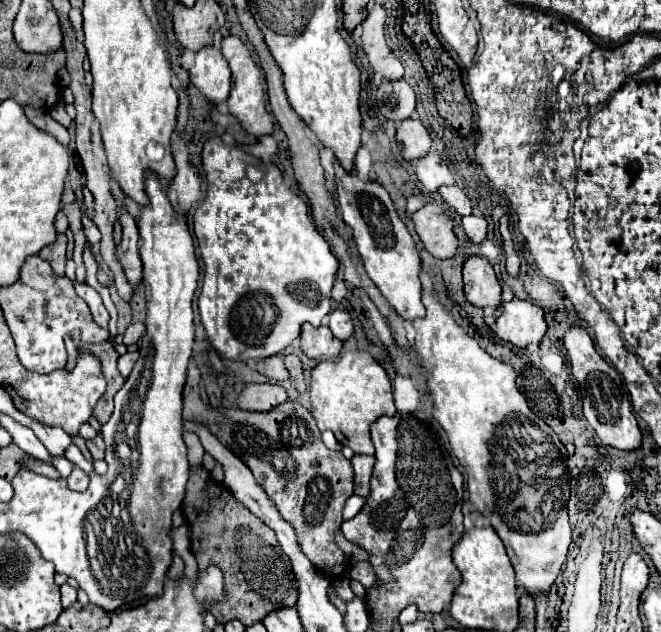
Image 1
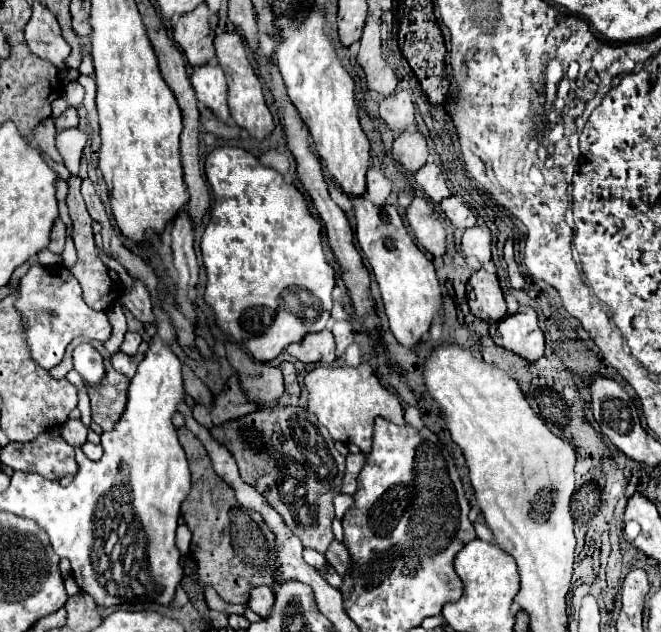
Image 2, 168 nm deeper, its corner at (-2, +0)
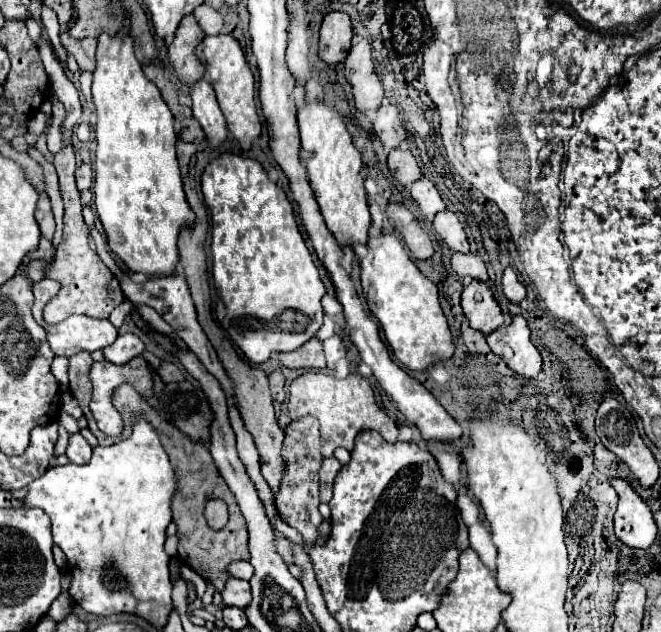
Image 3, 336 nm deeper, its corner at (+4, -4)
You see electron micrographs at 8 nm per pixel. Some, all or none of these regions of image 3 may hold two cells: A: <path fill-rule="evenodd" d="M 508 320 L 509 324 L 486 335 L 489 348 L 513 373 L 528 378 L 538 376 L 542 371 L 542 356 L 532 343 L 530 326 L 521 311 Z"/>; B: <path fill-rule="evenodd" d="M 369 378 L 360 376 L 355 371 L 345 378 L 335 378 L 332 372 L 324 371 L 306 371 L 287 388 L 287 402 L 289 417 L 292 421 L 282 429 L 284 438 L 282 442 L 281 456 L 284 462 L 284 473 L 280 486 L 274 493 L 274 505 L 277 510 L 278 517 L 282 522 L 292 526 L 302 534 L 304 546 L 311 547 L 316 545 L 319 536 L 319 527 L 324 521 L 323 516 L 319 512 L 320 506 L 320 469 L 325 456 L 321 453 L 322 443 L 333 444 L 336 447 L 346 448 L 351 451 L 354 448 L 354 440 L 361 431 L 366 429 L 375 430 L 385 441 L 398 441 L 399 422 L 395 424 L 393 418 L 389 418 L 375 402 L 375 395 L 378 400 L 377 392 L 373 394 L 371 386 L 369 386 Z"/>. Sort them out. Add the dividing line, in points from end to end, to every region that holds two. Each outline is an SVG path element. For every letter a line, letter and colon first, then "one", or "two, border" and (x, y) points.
A: one
B: two, border (292, 420), (307, 414), (312, 415), (318, 422), (319, 436), (322, 442)

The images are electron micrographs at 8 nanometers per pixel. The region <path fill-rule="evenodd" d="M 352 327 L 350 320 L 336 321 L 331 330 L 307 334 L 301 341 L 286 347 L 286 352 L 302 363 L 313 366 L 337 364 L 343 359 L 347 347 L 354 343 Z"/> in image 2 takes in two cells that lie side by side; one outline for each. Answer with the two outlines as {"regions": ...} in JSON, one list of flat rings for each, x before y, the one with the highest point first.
{"regions":[[[343,320,334,322,332,329,330,330,335,337,335,352,339,361,343,359,344,352,346,352,347,347,354,343,354,331,352,327,353,325,350,323,350,320]],[[323,329,307,334,301,341,290,344,286,347,286,352,302,363,313,366,334,365,339,362,335,349,335,337,330,330]]]}

